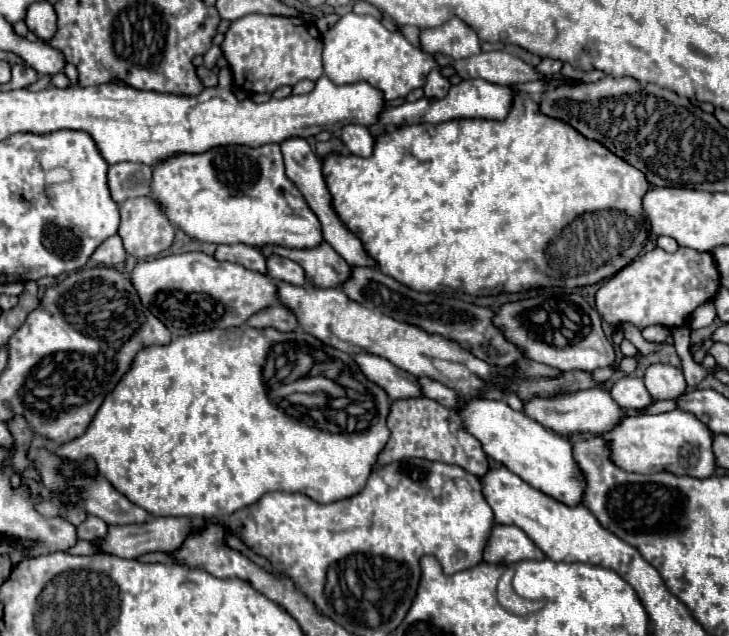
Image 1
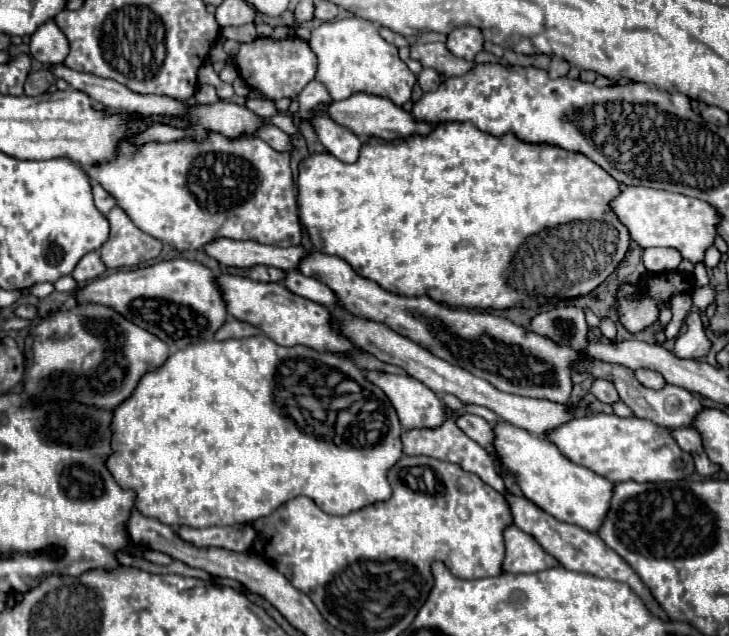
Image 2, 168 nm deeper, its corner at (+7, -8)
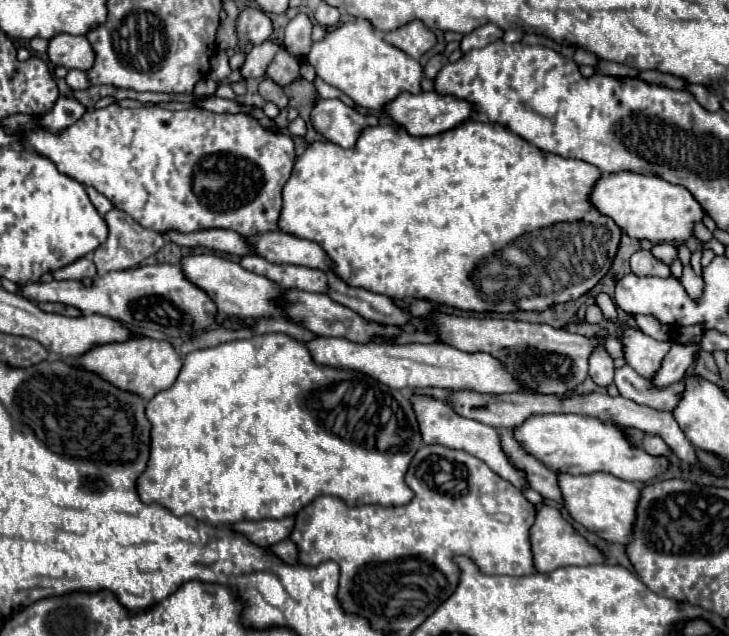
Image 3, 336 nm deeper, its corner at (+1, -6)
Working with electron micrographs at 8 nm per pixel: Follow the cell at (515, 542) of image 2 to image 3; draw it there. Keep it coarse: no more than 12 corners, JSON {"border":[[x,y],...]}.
{"border":[[553,506],[529,530],[537,572],[601,564]]}

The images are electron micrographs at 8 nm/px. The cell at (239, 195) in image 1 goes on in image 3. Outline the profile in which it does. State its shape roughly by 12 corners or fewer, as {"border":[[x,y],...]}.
{"border":[[159,106],[33,130],[161,234],[279,230],[291,136]]}

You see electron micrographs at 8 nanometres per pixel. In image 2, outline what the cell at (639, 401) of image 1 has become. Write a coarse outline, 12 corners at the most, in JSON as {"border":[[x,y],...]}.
{"border":[[593,378],[591,392],[597,400],[619,400],[615,386],[605,378]]}

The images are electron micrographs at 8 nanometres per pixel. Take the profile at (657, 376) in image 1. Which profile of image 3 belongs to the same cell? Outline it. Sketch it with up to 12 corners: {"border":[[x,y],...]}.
{"border":[[641,330],[621,334],[627,364],[647,380],[657,376],[673,344]]}

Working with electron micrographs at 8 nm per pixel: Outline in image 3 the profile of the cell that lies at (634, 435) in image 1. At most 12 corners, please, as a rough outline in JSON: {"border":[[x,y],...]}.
{"border":[[533,416],[515,438],[547,468],[647,482],[671,466],[619,426]]}

